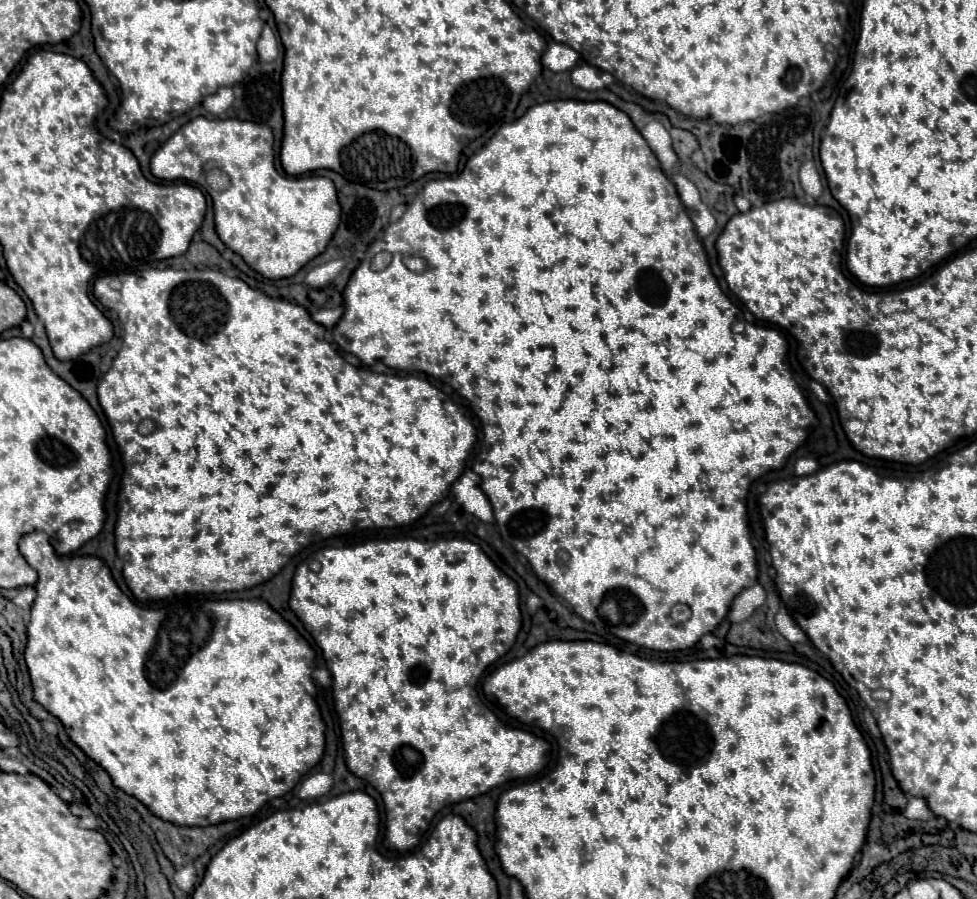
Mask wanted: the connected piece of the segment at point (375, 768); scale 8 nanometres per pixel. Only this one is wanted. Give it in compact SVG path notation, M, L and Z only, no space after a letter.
M391 539L391 541L369 541L353 547L325 547L319 549L317 555L305 559L293 577L291 591L291 609L305 623L307 631L313 633L317 645L323 651L327 667L333 675L333 697L335 709L341 719L341 737L347 767L357 775L367 779L383 797L387 809L387 833L385 845L393 851L413 851L425 831L429 829L437 811L451 803L459 803L477 795L487 793L489 789L513 781L527 779L537 775L545 767L545 753L549 749L549 741L537 737L525 729L515 729L505 725L479 697L477 683L483 671L497 659L507 654L517 639L521 629L521 607L519 607L519 591L511 577L507 577L487 555L485 551L467 539L449 539L449 541L417 541L417 539Z

